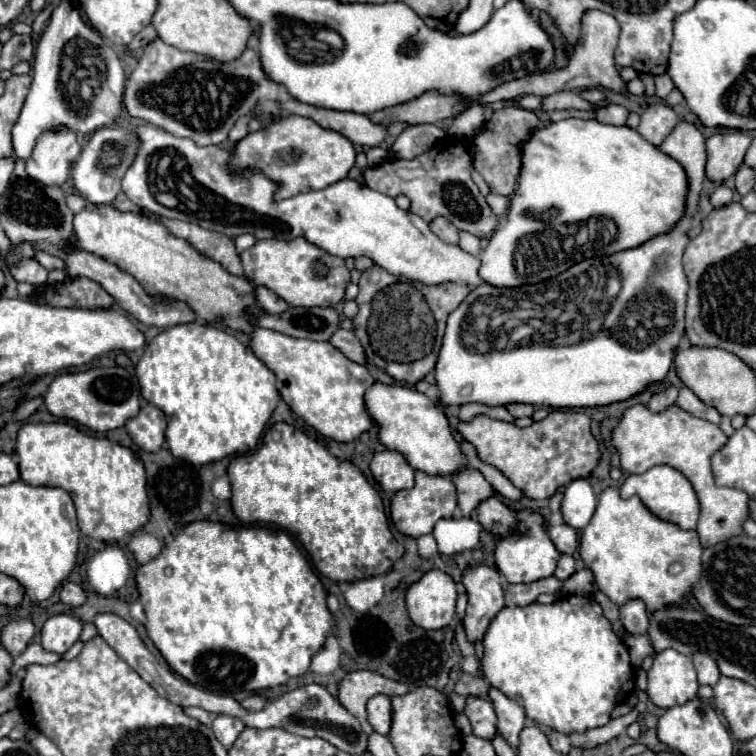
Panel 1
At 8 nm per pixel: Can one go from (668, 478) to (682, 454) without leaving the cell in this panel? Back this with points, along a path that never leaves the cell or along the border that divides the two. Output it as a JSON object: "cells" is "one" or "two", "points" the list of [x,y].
{"cells":"two","points":[[626,474],[642,474],[648,471],[650,467],[665,464],[680,471],[690,481],[692,487],[694,487],[700,504],[700,516],[695,530]]}

